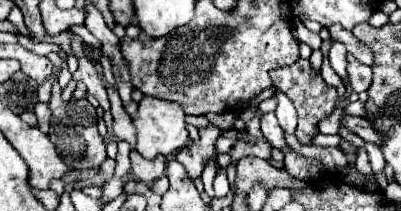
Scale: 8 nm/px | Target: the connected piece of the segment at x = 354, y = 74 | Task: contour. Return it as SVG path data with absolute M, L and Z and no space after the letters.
M353 60L353 62L349 62L347 72L349 72L349 78L351 78L351 88L355 92L363 92L363 90L369 88L371 76L373 76L371 74L371 66L365 66L365 64Z

